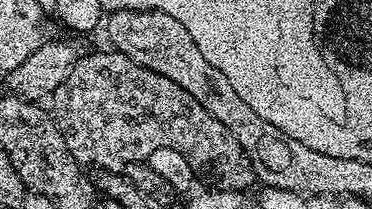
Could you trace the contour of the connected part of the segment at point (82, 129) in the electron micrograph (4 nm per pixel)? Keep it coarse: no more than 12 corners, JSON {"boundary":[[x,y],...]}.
{"boundary":[[81,54],[50,114],[82,165],[178,149],[201,180],[257,182],[234,133],[182,85]]}

